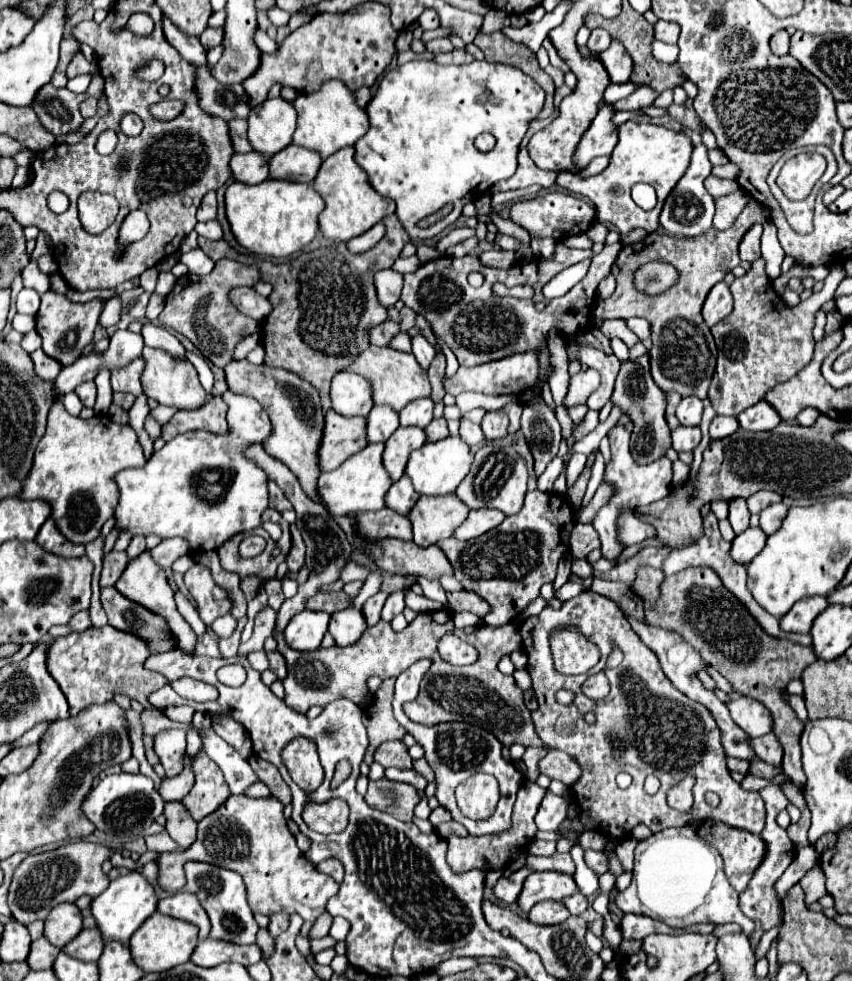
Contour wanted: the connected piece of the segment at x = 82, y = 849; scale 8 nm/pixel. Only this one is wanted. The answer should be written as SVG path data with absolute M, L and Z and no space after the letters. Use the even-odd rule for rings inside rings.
M77 840L53 852L27 856L17 866L9 886L9 894L7 894L7 904L11 908L13 918L21 924L31 924L35 920L45 920L49 910L61 902L75 902L81 896L89 896L91 900L97 898L109 886L109 878L107 874L103 874L101 866L113 854L115 850L105 844ZM55 898L61 898L61 900L55 902Z

